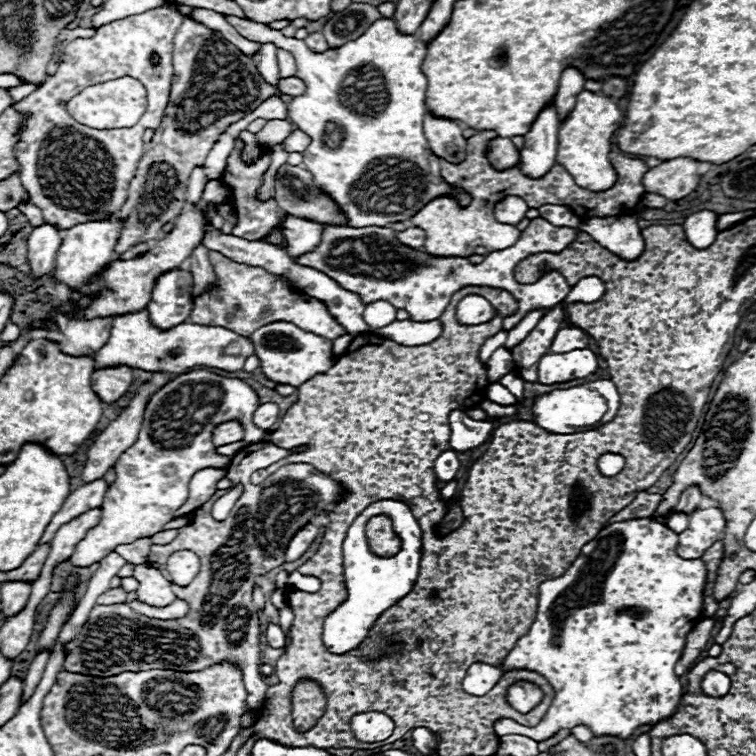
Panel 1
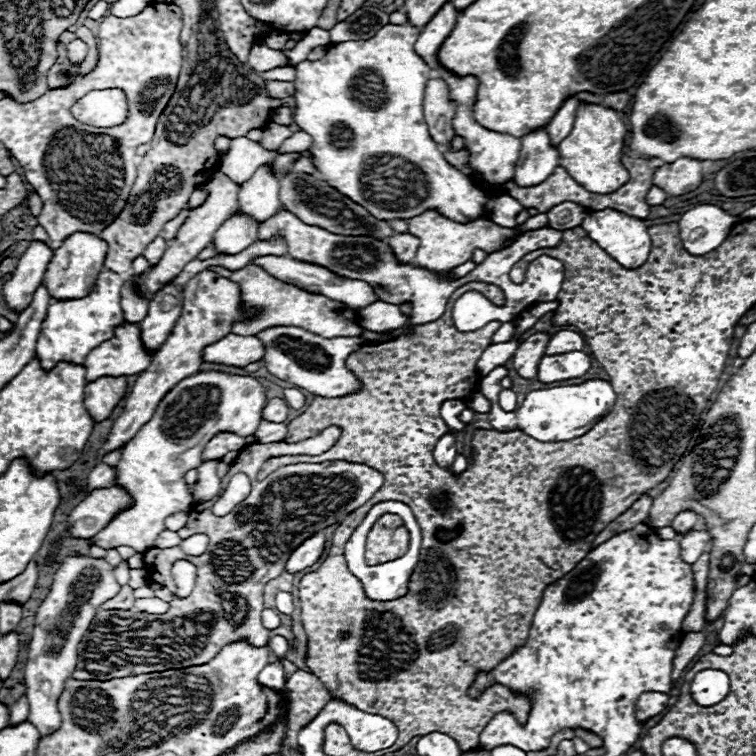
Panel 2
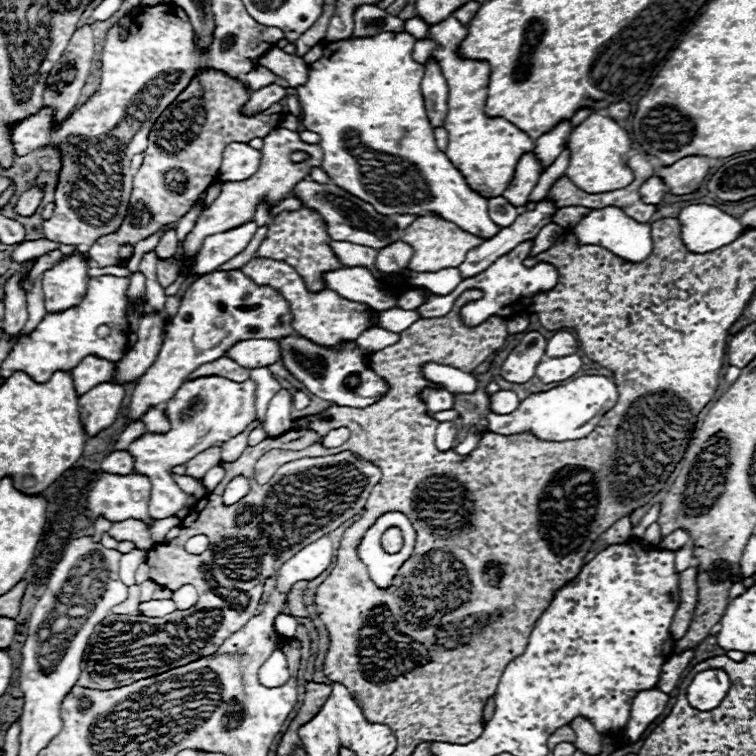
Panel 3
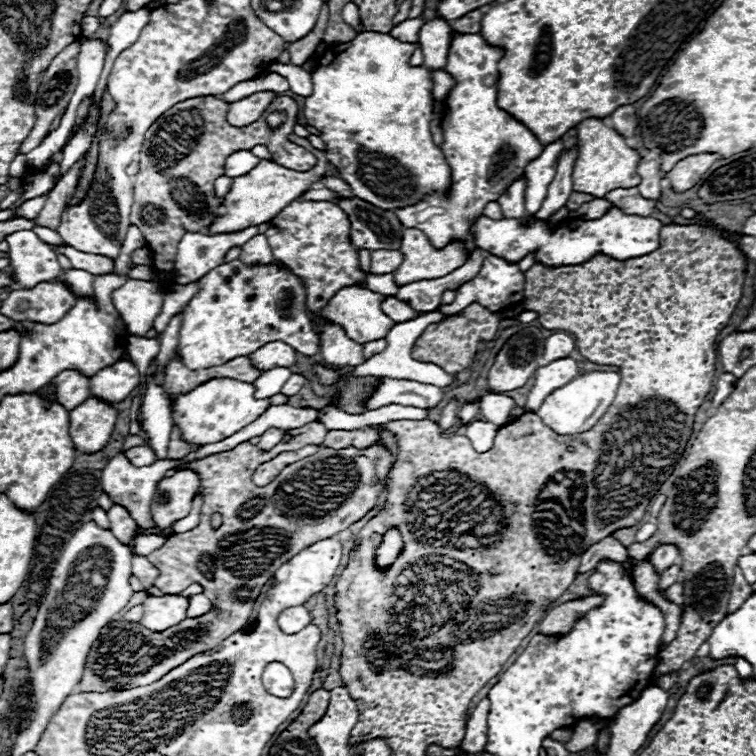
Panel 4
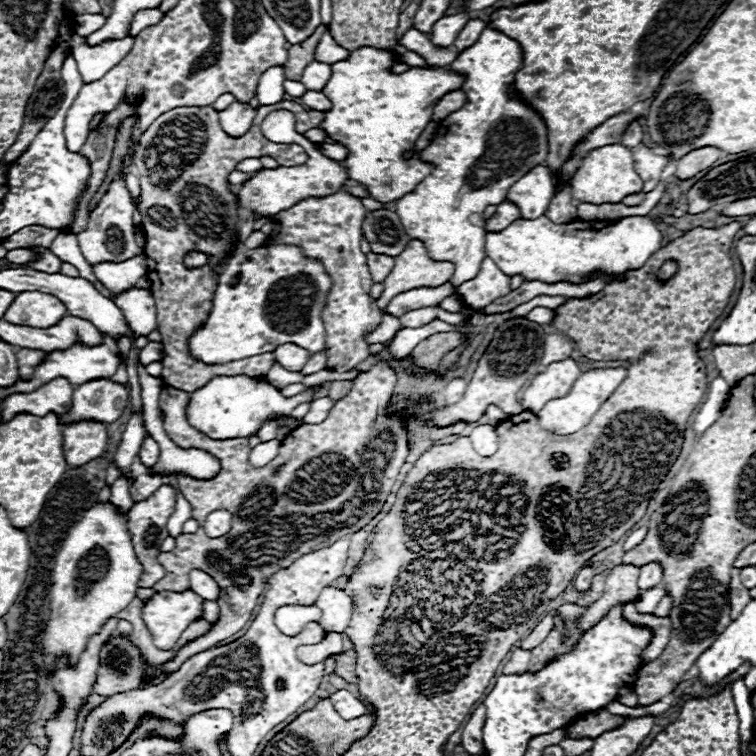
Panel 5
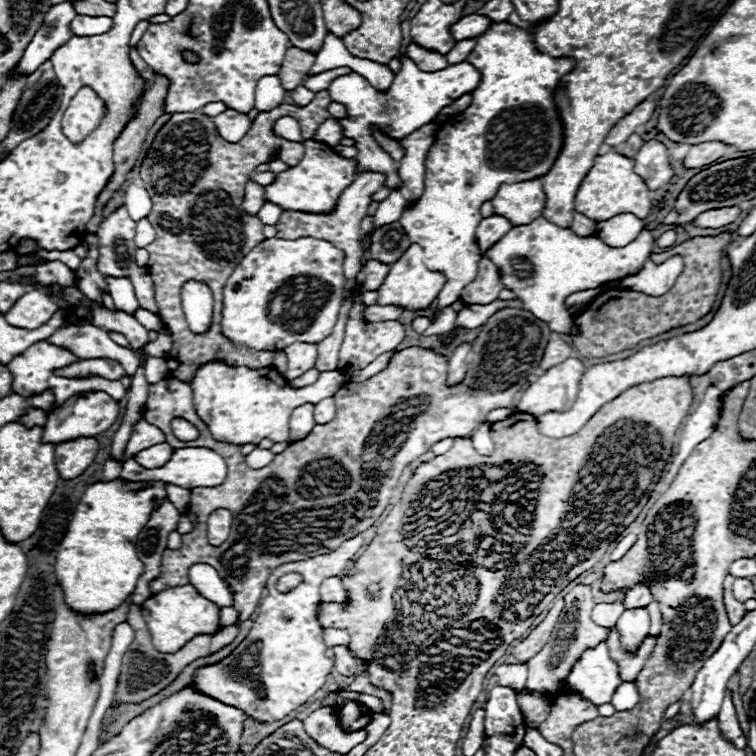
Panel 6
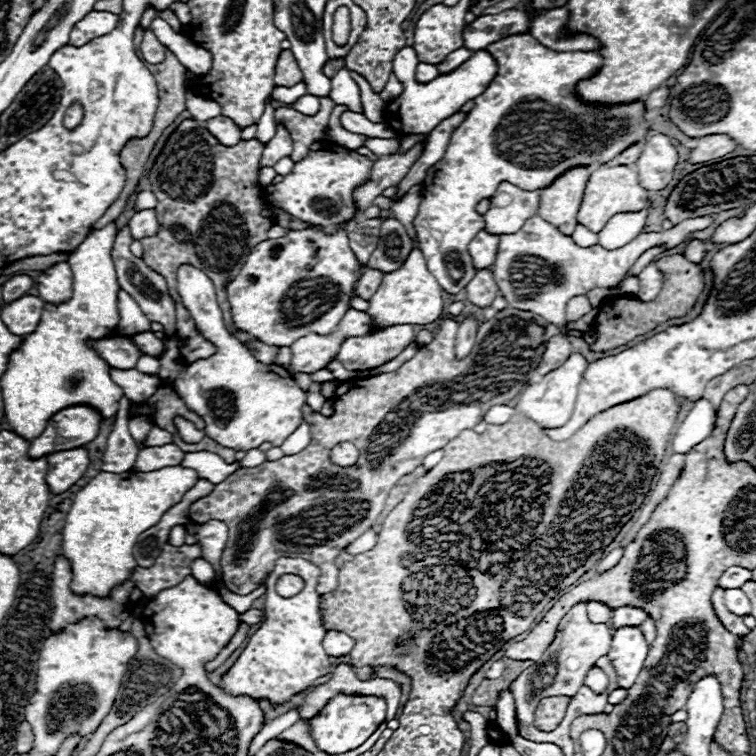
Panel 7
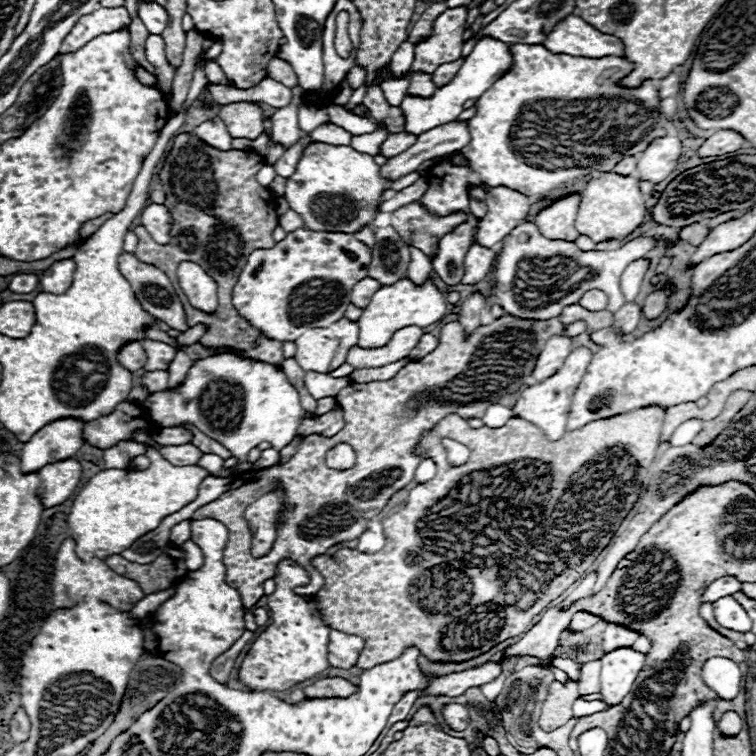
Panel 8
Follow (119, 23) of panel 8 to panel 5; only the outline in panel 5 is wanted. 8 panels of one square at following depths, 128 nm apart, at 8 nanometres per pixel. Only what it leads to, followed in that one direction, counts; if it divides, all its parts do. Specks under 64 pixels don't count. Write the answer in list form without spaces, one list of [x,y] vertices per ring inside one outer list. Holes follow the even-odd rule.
[[[78,14],[78,16],[74,16],[72,28],[80,36],[90,36],[98,28],[102,28],[104,22],[106,22],[106,18],[102,14]]]

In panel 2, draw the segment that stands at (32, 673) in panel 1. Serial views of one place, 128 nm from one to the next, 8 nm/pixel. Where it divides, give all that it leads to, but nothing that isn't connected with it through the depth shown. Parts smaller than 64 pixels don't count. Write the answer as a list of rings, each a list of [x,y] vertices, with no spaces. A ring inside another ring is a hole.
[[[26,694],[12,706],[12,710],[10,710],[10,724],[18,724],[18,722],[22,722],[22,720],[26,720],[28,718],[28,698],[26,698]]]

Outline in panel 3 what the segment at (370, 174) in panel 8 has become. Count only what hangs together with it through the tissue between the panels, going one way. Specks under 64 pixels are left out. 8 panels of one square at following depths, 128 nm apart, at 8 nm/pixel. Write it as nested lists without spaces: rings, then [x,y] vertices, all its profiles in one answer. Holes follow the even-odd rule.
[[[286,128],[272,130],[268,136],[264,136],[262,162],[260,162],[258,172],[254,176],[250,176],[248,180],[242,180],[242,182],[220,182],[218,198],[198,216],[194,228],[184,238],[184,244],[182,244],[184,254],[188,258],[192,258],[192,256],[198,254],[198,250],[202,246],[202,240],[206,236],[236,228],[238,224],[244,224],[246,220],[252,220],[256,204],[258,204],[260,198],[266,196],[272,204],[282,200],[286,194],[290,194],[290,188],[310,172],[312,166],[320,166],[320,164],[322,164],[322,148],[318,148],[318,144],[304,144],[300,140],[298,132],[292,132],[292,130],[286,130]],[[292,152],[306,152],[306,154],[310,154],[310,158],[304,160],[304,162],[292,162],[290,160]]]

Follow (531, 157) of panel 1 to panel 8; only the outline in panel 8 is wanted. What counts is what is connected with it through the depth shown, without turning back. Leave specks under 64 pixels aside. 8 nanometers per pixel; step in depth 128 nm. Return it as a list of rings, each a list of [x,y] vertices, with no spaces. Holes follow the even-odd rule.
[[[474,242],[466,254],[464,260],[464,278],[462,284],[476,284],[480,282],[490,268],[496,264],[496,252],[492,248],[484,248],[478,242]]]

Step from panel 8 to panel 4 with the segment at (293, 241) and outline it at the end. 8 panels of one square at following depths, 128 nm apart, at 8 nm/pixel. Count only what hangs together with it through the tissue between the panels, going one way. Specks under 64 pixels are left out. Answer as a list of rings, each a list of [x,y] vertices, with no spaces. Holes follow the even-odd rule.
[[[240,260],[226,262],[214,272],[208,272],[200,280],[200,288],[196,296],[188,302],[188,306],[182,310],[182,328],[178,332],[178,346],[176,346],[176,356],[180,362],[190,368],[210,368],[224,364],[226,360],[232,360],[234,356],[246,356],[260,348],[262,344],[282,340],[290,344],[294,350],[314,356],[320,352],[318,346],[318,336],[312,330],[312,322],[306,314],[306,296],[304,288],[294,272],[278,270],[276,266],[246,266]]]

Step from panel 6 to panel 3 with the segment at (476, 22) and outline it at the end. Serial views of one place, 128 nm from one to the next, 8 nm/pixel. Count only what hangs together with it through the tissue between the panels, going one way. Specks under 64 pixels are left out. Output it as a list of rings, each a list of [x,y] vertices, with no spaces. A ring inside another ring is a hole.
[[[408,18],[404,20],[404,26],[406,26],[406,32],[410,32],[414,38],[422,38],[428,32],[428,24],[420,18]],[[434,60],[426,62],[426,76],[422,78],[422,96],[432,128],[442,128],[448,116],[448,84]]]

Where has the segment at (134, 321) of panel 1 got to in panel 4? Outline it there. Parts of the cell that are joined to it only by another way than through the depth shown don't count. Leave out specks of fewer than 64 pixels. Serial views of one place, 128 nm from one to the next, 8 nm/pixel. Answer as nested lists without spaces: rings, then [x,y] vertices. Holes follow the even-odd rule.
[[[276,340],[270,344],[264,344],[256,352],[248,354],[248,358],[254,362],[254,368],[258,370],[270,370],[276,366],[290,366],[296,362],[296,350],[288,344]],[[64,370],[52,382],[58,384],[58,400],[68,410],[76,408],[90,396],[90,376],[84,376],[78,370]]]

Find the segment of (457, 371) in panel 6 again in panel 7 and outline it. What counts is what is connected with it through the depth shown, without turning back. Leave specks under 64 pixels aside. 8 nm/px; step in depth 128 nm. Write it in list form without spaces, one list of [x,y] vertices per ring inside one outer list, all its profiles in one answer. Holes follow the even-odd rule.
[[[468,318],[466,322],[460,324],[458,328],[458,336],[456,336],[456,356],[458,360],[466,358],[474,346],[474,340],[476,340],[476,322],[474,318]]]

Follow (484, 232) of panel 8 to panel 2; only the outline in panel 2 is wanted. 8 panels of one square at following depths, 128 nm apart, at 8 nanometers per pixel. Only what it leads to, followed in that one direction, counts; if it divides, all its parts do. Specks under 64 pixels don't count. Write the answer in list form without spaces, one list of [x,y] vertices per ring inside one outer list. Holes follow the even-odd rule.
[[[568,96],[564,100],[564,104],[558,108],[558,112],[554,114],[554,118],[550,120],[550,124],[546,126],[554,146],[558,146],[562,142],[562,138],[566,138],[570,134],[574,118],[576,118],[576,108],[578,108],[578,98],[576,96]]]

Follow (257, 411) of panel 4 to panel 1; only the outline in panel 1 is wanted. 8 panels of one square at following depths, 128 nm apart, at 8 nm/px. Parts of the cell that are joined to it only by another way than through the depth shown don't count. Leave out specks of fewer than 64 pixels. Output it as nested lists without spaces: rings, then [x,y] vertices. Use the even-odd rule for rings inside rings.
[[[192,370],[176,376],[154,392],[146,404],[138,444],[122,454],[114,466],[116,480],[108,488],[102,504],[102,518],[78,544],[70,564],[84,568],[100,562],[114,552],[114,546],[128,544],[138,538],[154,536],[174,518],[174,512],[188,500],[190,478],[204,468],[227,468],[232,457],[216,453],[212,430],[226,420],[242,420],[243,440],[249,444],[262,442],[264,430],[252,422],[252,414],[260,400],[256,392],[240,378],[224,378],[208,370]]]

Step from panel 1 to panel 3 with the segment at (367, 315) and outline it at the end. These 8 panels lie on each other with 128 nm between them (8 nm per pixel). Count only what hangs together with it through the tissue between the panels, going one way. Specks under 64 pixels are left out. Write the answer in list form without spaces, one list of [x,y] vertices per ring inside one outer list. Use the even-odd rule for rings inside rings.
[[[390,308],[384,312],[376,312],[376,324],[382,330],[390,330],[390,332],[402,332],[406,330],[410,324],[414,324],[414,320],[418,320],[418,312],[414,310],[402,310],[402,308]]]

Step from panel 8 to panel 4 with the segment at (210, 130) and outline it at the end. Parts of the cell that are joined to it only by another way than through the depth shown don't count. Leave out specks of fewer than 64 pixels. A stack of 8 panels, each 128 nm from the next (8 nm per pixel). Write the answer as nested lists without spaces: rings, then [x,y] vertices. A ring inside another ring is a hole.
[[[266,90],[266,92],[256,92],[238,102],[232,102],[228,108],[228,122],[236,126],[246,126],[256,122],[276,96],[278,96],[276,92]]]

